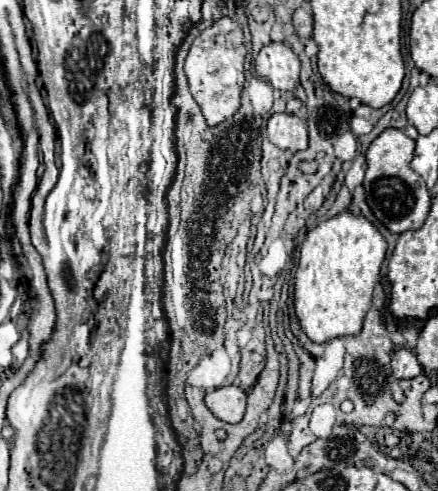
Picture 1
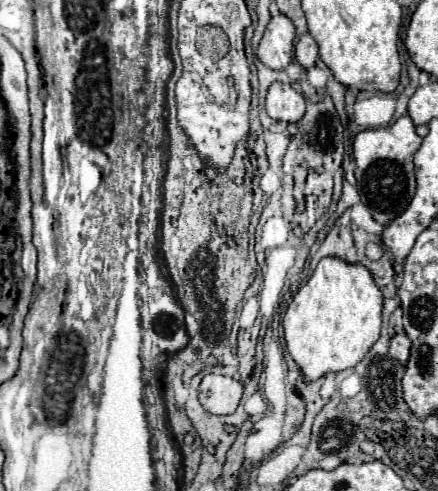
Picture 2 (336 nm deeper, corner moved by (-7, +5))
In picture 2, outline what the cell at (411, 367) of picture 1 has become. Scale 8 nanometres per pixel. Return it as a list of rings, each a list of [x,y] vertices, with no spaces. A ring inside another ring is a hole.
[[[404,332],[402,334],[396,334],[392,338],[392,342],[390,342],[390,354],[392,354],[392,358],[396,358],[402,364],[408,364],[410,346],[412,346],[412,342],[410,342],[410,338]]]

